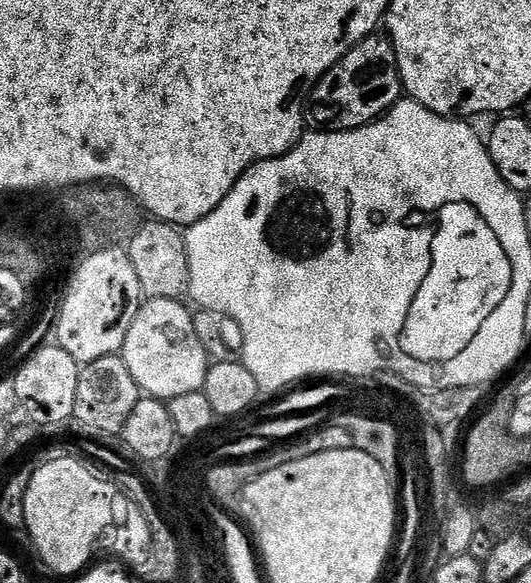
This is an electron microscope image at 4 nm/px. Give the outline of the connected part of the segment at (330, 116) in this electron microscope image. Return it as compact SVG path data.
M376 32L357 43L316 86L311 87L305 102L305 122L315 130L356 130L382 118L404 94L397 52L390 38Z

